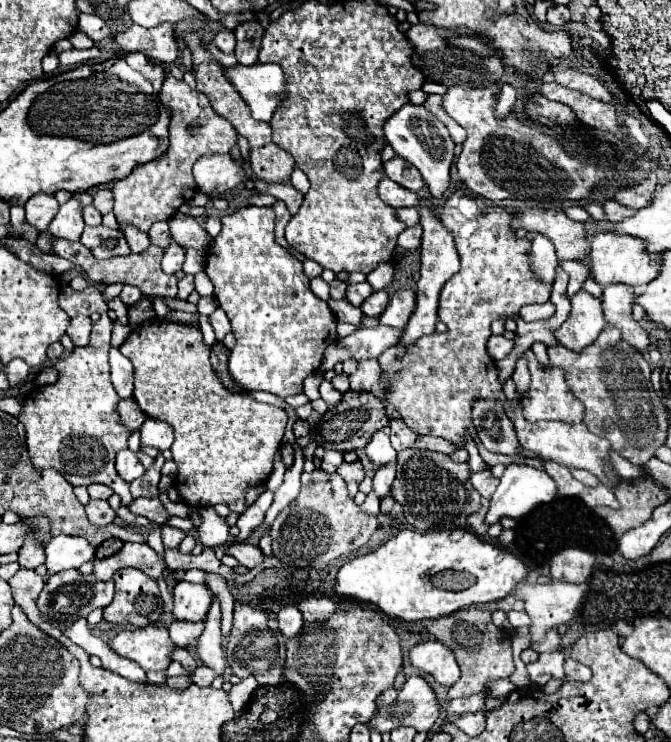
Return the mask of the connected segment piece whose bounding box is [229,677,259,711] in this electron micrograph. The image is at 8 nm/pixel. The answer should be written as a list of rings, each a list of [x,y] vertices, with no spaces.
[[[247,677],[247,679],[243,679],[241,683],[233,685],[231,691],[229,691],[229,699],[231,699],[233,709],[235,709],[235,711],[241,711],[257,687],[259,687],[259,685],[257,685],[257,681],[255,681],[253,677]]]

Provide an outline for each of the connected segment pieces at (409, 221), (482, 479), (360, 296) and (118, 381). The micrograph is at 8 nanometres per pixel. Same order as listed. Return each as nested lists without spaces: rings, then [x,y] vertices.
[[[405,207],[405,209],[397,209],[399,219],[409,227],[409,225],[419,225],[419,211],[415,207]]]
[[[489,469],[473,473],[469,481],[471,481],[471,485],[481,493],[481,497],[485,497],[485,499],[489,499],[489,497],[495,493],[497,485],[499,485],[499,479],[495,479]]]
[[[367,281],[365,283],[351,283],[347,287],[347,301],[359,307],[371,293],[373,293],[373,289],[371,289],[371,285]]]
[[[109,351],[109,365],[111,365],[111,383],[121,399],[133,397],[133,365],[131,361],[119,351]]]

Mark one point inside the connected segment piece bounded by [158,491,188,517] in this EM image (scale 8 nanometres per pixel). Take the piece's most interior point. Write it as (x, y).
(175, 509)

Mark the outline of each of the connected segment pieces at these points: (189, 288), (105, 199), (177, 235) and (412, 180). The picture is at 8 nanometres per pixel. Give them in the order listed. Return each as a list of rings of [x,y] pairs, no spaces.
[[[185,275],[185,277],[179,281],[179,293],[177,293],[177,297],[179,297],[179,299],[187,299],[187,297],[193,293],[193,289],[195,289],[193,277],[191,277],[191,275]]]
[[[101,189],[101,191],[97,191],[95,195],[93,195],[93,205],[105,215],[105,213],[109,213],[111,209],[113,209],[113,193],[111,193],[111,189]]]
[[[175,213],[169,221],[169,229],[171,229],[171,237],[175,243],[179,243],[181,247],[189,249],[207,249],[211,243],[211,237],[207,235],[207,231],[189,215],[183,213]]]
[[[395,157],[385,163],[385,175],[409,191],[419,191],[425,185],[421,173],[417,173],[417,169],[413,169],[413,165],[409,165],[401,157]]]

